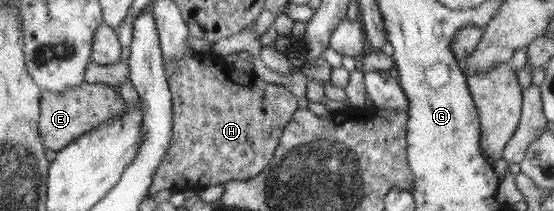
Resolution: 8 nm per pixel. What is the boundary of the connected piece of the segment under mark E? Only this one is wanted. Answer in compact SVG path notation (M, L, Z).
M84 82L78 87L68 87L64 93L50 93L42 91L40 97L40 119L38 133L44 146L58 151L84 135L108 123L112 119L122 118L127 113L126 101L119 95L116 88L104 83Z

